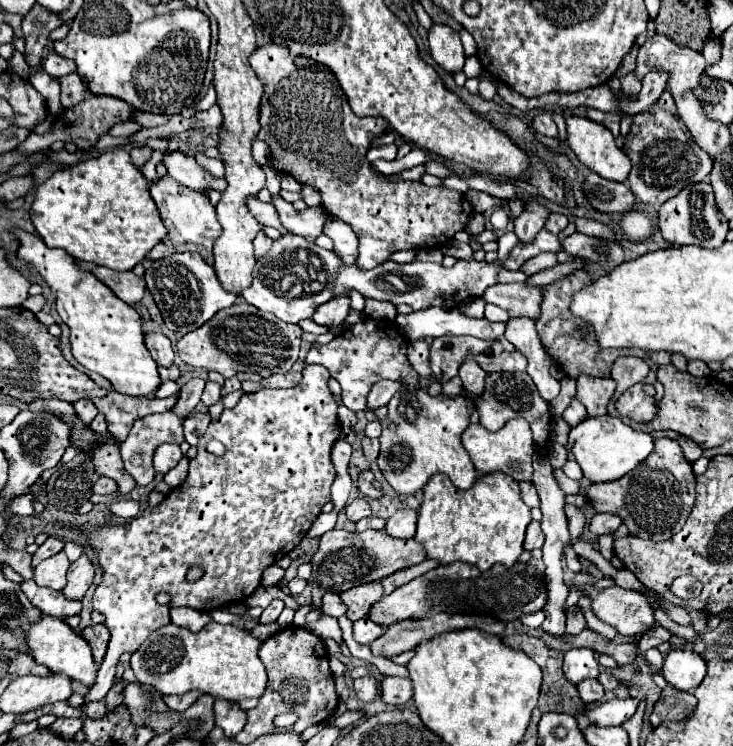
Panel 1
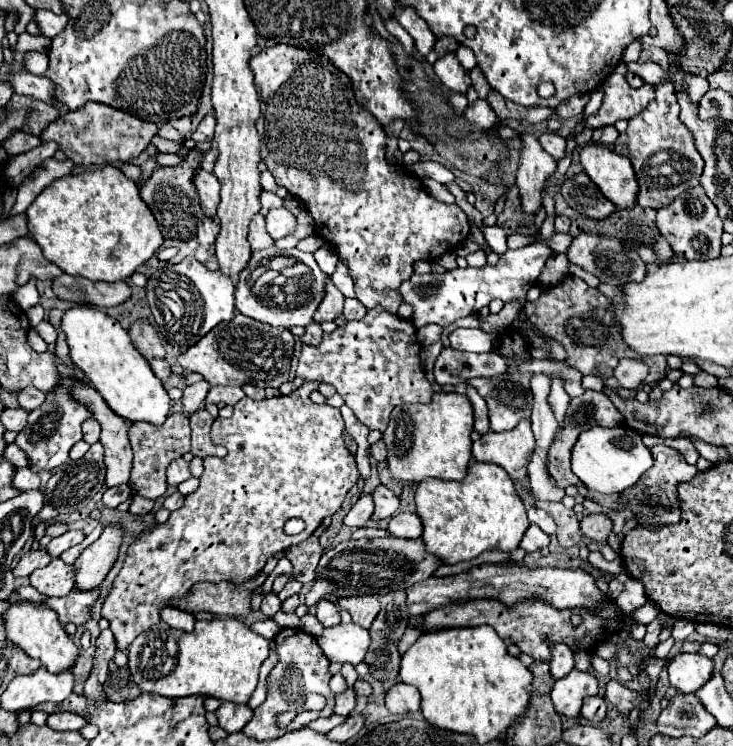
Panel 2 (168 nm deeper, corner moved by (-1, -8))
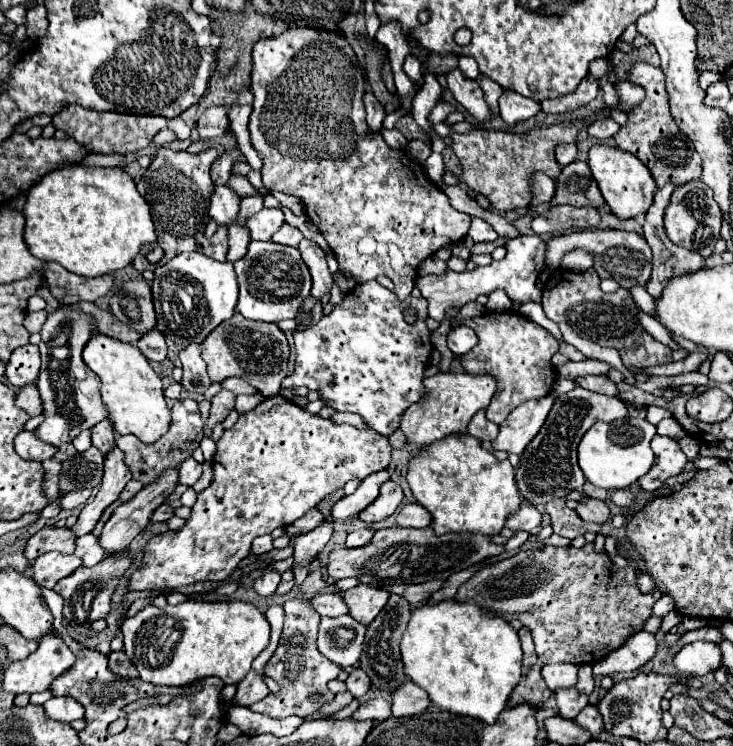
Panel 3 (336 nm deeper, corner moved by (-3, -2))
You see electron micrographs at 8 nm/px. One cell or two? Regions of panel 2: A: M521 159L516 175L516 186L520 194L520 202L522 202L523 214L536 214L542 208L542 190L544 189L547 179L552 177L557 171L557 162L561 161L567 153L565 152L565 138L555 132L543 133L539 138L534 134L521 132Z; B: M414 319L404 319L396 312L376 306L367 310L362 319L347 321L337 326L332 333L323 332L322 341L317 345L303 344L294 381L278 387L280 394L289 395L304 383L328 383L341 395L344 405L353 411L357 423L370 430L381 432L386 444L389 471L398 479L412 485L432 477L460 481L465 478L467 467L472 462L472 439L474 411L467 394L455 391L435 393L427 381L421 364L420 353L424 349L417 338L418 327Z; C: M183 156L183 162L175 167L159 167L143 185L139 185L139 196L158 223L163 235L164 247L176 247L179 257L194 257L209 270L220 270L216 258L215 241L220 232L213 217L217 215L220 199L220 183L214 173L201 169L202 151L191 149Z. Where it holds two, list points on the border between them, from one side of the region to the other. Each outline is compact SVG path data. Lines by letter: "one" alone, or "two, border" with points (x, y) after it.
A: two, border (539, 138), (538, 142), (542, 148), (557, 161)
B: two, border (434, 392), (428, 403), (413, 402), (395, 406), (383, 433)
C: two, border (201, 169), (195, 173), (192, 180), (202, 210), (212, 218)

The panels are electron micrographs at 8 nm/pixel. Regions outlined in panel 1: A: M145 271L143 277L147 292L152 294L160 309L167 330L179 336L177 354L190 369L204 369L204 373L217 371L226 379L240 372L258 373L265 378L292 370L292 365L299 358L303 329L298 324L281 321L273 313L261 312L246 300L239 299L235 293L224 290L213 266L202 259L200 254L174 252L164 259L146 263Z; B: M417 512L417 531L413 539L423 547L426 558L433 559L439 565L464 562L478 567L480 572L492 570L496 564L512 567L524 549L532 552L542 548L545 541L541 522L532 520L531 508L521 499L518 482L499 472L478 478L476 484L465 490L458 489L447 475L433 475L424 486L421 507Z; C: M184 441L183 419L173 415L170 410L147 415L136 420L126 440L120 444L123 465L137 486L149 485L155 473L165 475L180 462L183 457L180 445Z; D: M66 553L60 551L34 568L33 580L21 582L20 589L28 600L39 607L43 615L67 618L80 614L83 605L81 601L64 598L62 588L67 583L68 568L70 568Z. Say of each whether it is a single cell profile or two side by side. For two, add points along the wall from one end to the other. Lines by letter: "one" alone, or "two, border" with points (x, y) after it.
A: two, border (239, 299), (230, 306), (218, 310), (200, 326), (179, 336)
B: two, border (532, 520), (527, 525), (525, 531), (522, 545), (524, 548)
C: two, border (179, 445), (173, 441), (162, 442), (153, 451), (152, 468), (155, 472)
D: two, border (32, 580), (40, 586), (60, 591)

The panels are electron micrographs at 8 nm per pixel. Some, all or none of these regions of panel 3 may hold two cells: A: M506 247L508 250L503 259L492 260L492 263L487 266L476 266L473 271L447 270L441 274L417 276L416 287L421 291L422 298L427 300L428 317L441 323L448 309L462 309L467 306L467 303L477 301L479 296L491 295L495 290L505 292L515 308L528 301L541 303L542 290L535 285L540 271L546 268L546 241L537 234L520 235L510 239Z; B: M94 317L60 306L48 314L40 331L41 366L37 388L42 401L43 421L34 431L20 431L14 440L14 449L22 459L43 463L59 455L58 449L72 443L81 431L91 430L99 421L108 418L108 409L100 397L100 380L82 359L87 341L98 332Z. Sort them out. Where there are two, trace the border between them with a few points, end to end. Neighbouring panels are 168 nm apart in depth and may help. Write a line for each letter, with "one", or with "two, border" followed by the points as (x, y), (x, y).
A: one
B: two, border (34, 431), (33, 433), (41, 440), (58, 448)

